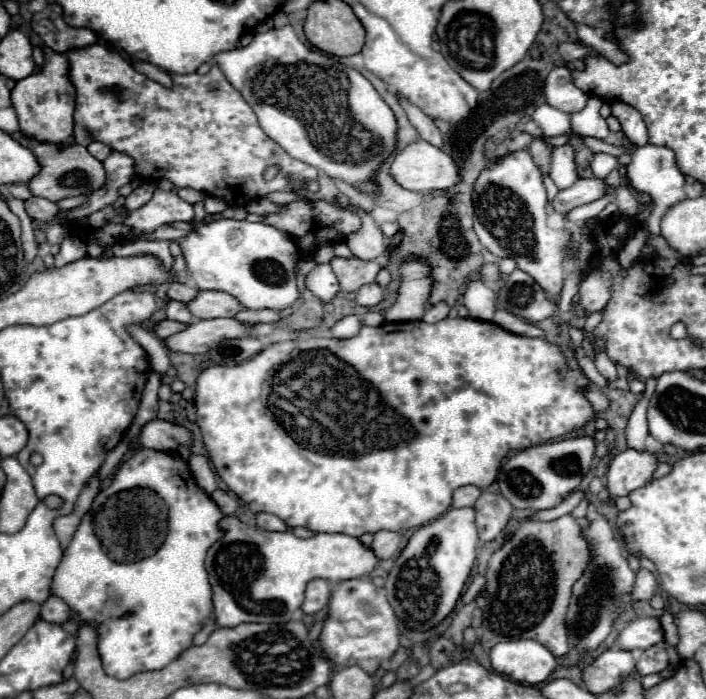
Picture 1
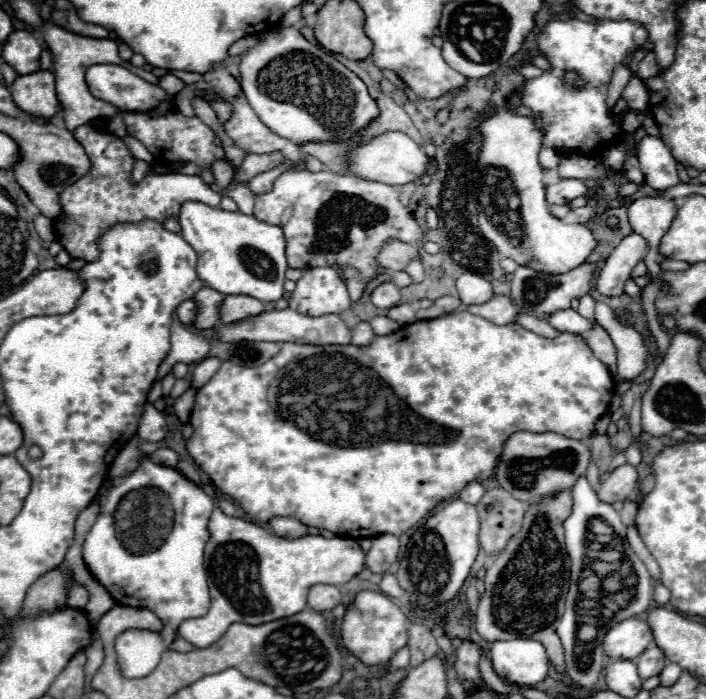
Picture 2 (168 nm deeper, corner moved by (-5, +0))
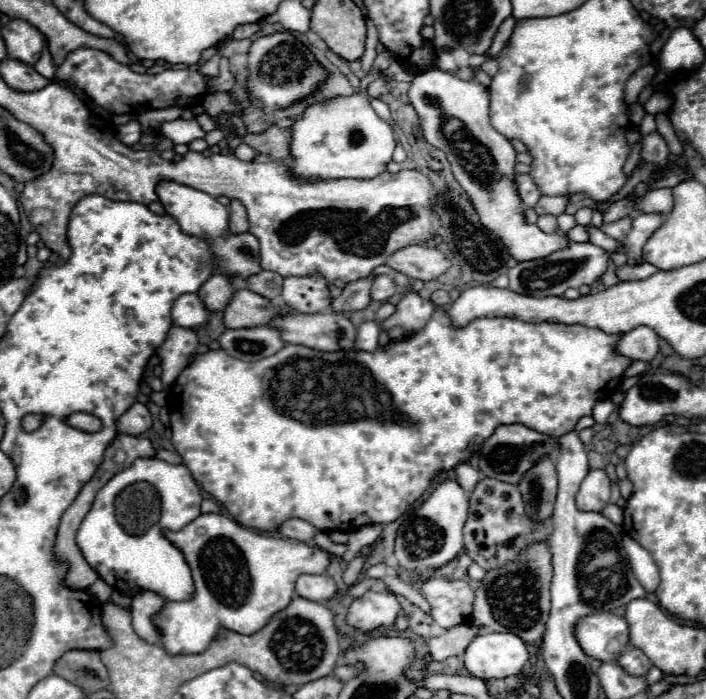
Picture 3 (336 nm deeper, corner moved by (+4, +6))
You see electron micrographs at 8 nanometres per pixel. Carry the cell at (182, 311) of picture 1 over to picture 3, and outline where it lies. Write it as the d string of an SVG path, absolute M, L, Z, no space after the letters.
M183 294L175 300L173 310L171 310L171 318L175 326L181 328L201 328L209 322L211 312L205 308L203 300L197 294Z

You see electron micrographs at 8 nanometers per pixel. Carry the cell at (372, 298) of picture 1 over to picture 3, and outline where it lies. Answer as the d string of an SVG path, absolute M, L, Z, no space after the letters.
M377 276L371 288L371 298L379 302L387 302L397 292L397 286L391 276Z

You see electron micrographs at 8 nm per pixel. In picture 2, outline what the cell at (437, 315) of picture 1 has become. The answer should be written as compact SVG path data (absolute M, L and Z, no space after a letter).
M442 296L442 298L438 298L428 310L418 310L418 312L416 312L416 318L418 318L418 320L438 318L438 316L444 316L444 314L450 314L450 312L458 310L460 306L462 306L460 298L454 298L454 296Z

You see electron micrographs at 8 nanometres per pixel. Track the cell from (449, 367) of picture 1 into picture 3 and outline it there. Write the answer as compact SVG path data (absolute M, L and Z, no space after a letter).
M435 310L431 320L423 330L417 334L407 336L407 340L391 342L387 350L369 352L319 352L307 348L307 354L287 358L275 366L269 356L267 360L257 360L255 364L245 364L229 356L223 348L209 350L205 354L197 354L193 362L179 374L175 384L169 388L167 394L167 408L171 416L171 432L173 432L173 446L181 454L185 466L191 470L195 482L203 486L217 502L221 502L239 524L245 528L255 528L263 532L277 532L277 528L289 518L301 518L311 522L317 530L323 532L355 532L365 524L389 524L397 520L431 484L433 476L443 468L455 468L457 464L465 462L479 444L497 428L497 424L515 424L523 422L527 428L547 434L551 438L559 438L575 428L581 416L589 416L597 398L609 398L613 388L621 384L627 366L633 362L627 356L617 352L617 342L621 334L605 334L595 328L587 328L581 324L529 324L515 318L477 318L465 328L453 328L445 310Z

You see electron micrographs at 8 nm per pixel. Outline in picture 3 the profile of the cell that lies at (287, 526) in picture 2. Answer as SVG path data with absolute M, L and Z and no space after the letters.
M291 518L287 520L281 528L279 528L281 536L285 538L291 538L291 540L299 540L299 542L313 542L315 534L319 532L315 526L311 526L309 522L305 520L297 520L297 518Z

